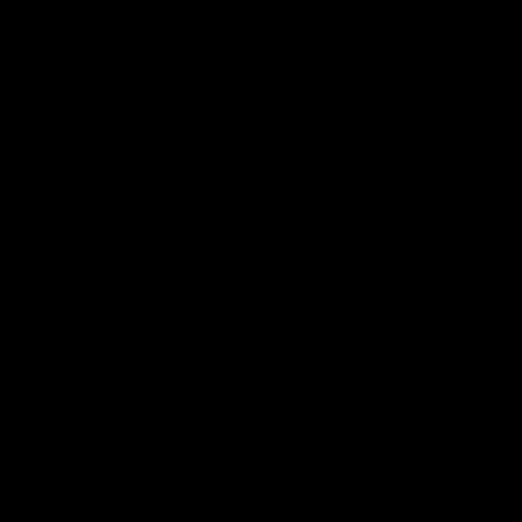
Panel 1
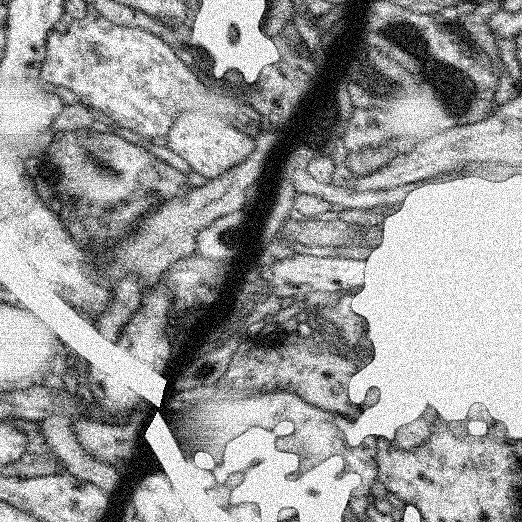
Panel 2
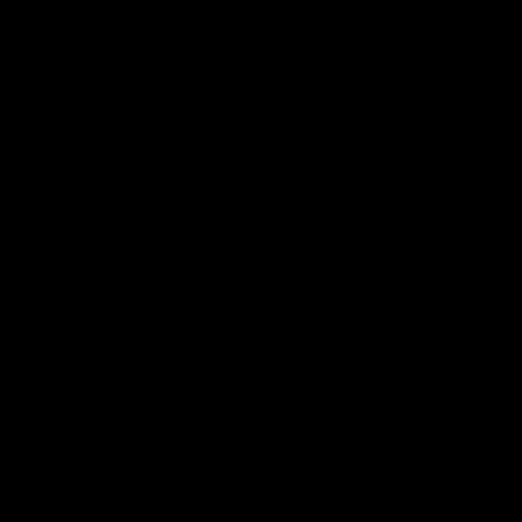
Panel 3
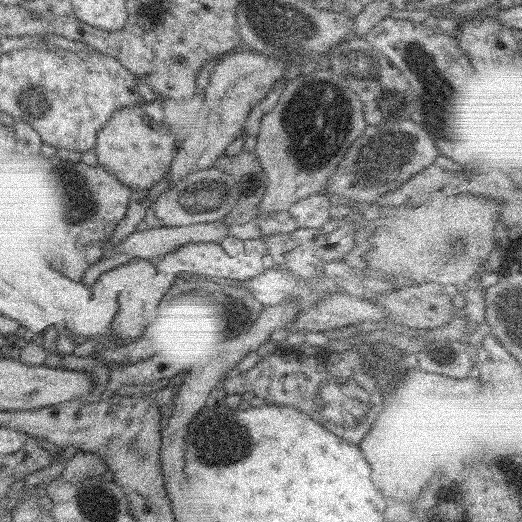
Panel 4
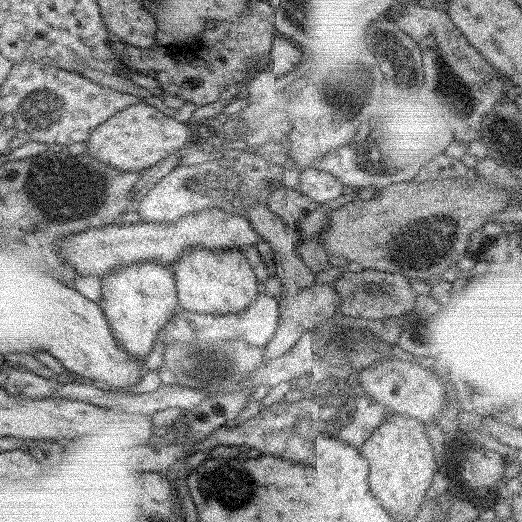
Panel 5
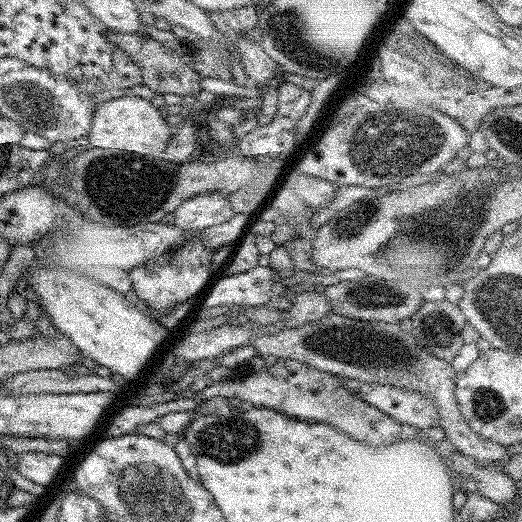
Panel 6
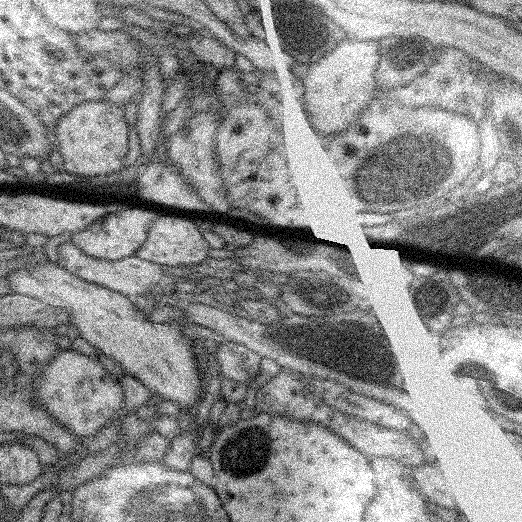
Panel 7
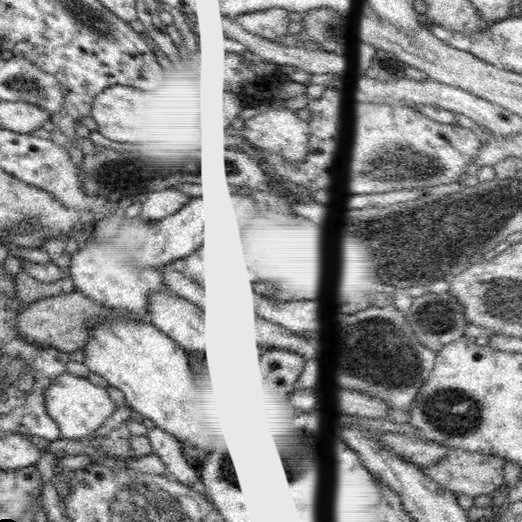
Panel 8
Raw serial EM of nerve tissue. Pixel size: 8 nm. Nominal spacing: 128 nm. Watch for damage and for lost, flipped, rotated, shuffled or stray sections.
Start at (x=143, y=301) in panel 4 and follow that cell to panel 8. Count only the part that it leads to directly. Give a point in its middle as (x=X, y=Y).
(x=179, y=235)

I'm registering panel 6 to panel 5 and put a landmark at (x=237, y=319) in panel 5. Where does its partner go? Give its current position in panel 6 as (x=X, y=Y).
(x=233, y=281)

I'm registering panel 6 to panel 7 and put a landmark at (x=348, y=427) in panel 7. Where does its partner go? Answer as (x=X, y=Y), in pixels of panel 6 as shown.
(x=364, y=423)

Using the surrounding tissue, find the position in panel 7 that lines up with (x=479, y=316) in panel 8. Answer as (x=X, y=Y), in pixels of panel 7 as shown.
(x=474, y=293)

